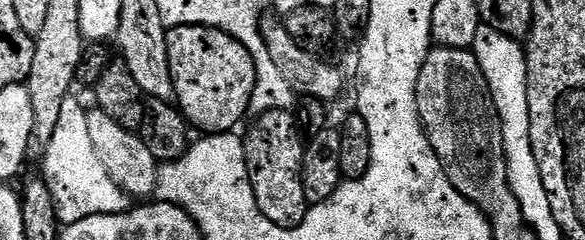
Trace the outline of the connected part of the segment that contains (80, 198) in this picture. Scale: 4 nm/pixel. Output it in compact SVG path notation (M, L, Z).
M76 97L62 101L62 117L54 129L50 149L46 149L42 160L43 178L50 185L50 193L56 202L56 212L61 224L77 223L95 215L117 215L129 210L129 192L123 191L106 173L94 145L90 141L90 129L86 122L85 108L80 108Z

